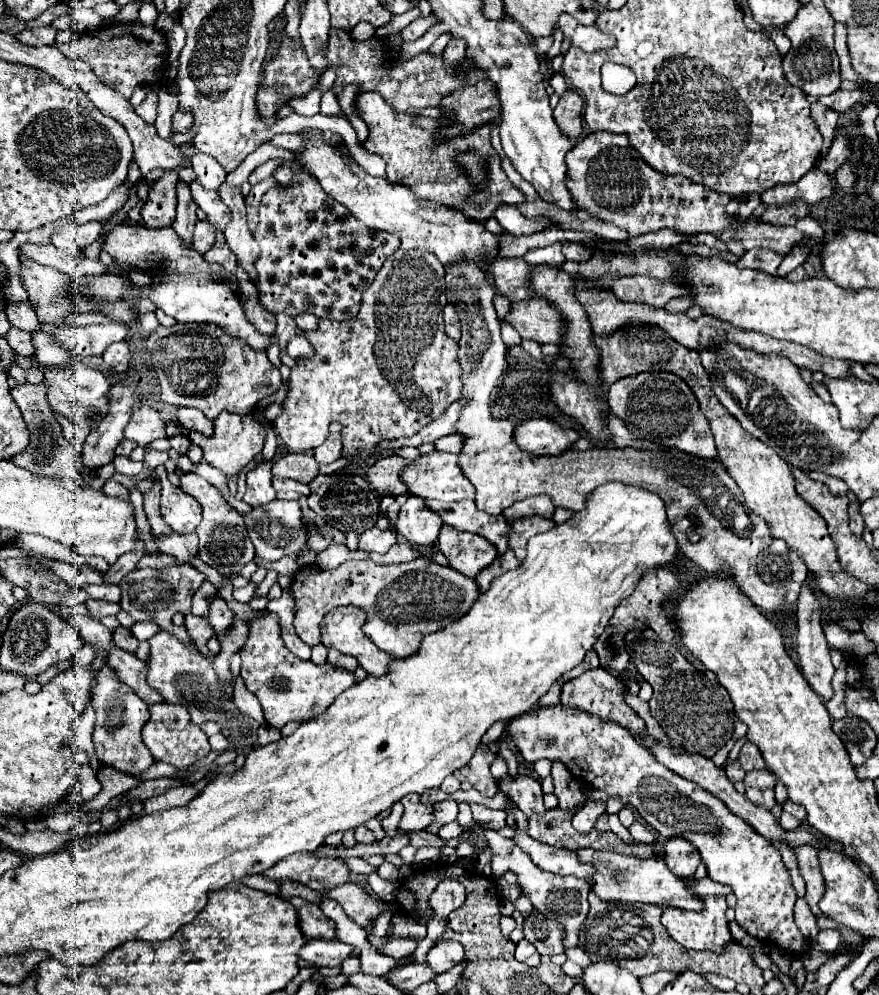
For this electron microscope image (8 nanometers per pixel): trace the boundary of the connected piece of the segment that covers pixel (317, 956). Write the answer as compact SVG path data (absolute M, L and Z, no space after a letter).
M309 940L303 946L303 952L299 952L299 958L307 960L317 968L321 966L335 968L335 966L341 966L341 962L345 962L353 950L355 946L339 940Z

